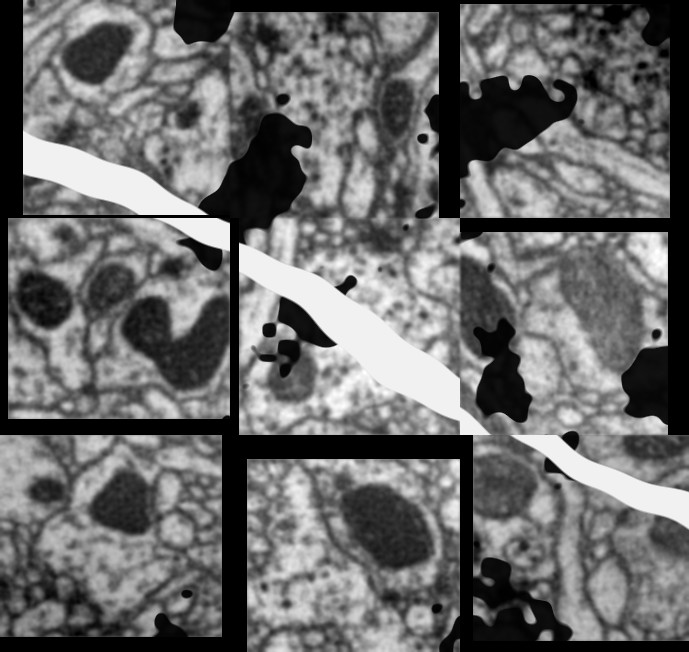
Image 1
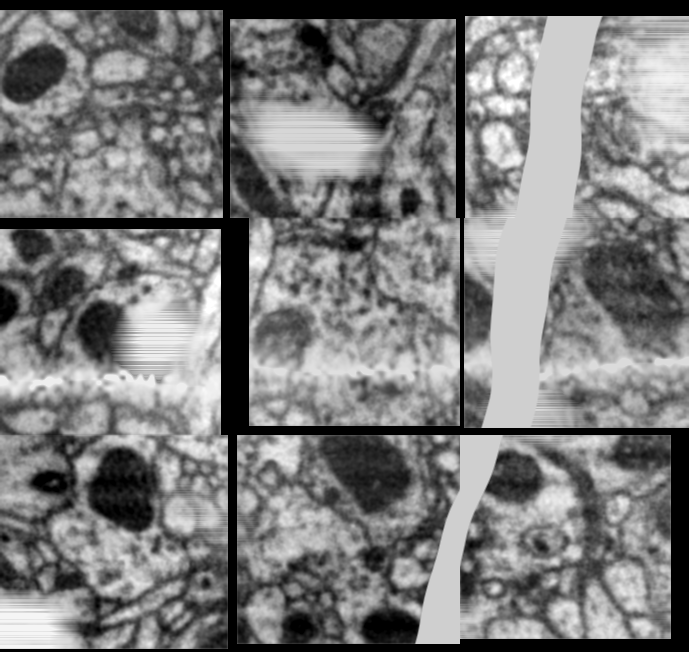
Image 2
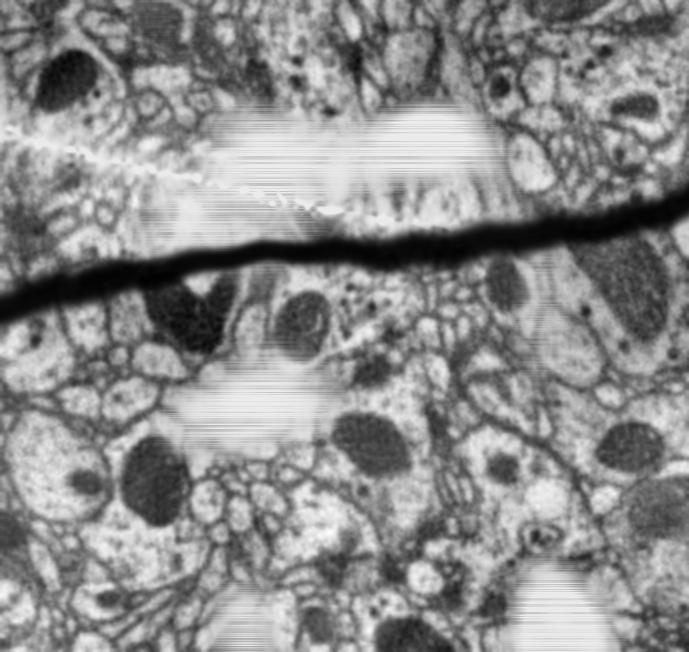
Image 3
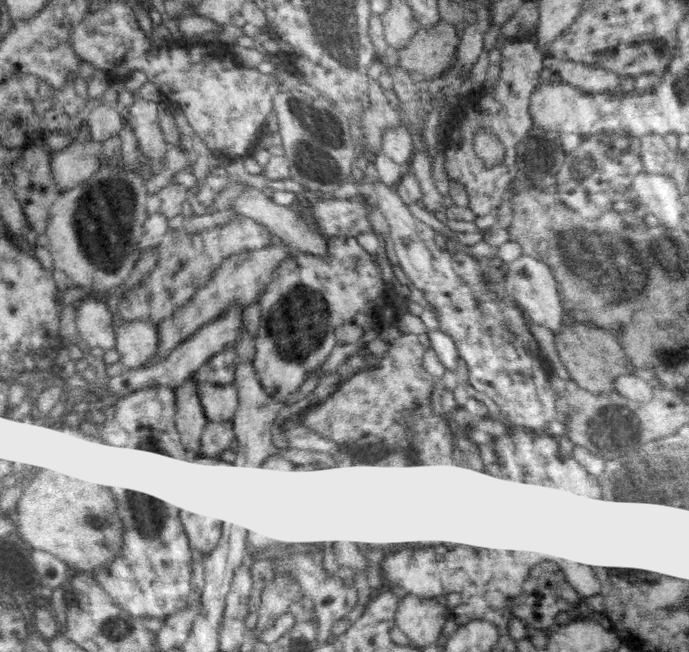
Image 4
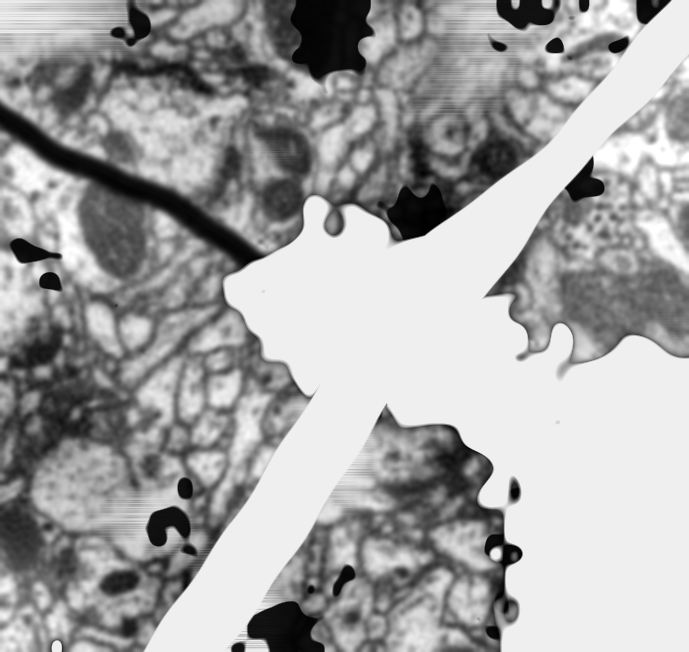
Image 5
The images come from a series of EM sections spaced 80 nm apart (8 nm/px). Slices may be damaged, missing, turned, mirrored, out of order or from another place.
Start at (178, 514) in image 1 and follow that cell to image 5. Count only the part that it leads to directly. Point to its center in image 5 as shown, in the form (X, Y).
(210, 464)

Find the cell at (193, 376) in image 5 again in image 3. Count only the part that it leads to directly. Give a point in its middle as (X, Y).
(200, 451)

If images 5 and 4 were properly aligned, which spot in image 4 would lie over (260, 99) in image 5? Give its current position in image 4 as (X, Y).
(298, 79)

